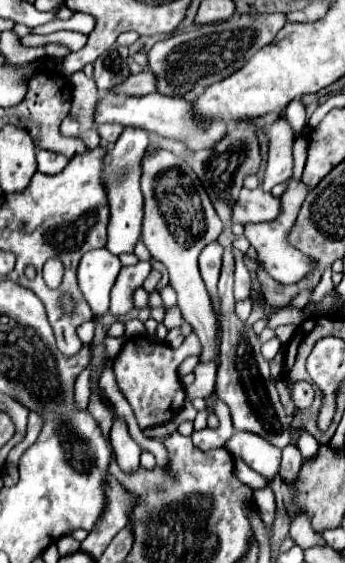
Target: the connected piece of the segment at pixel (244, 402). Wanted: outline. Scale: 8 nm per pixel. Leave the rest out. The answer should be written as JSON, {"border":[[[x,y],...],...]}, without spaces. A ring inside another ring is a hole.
{"border":[[[230,227],[222,231],[218,237],[218,243],[224,247],[224,261],[222,261],[222,275],[218,281],[218,293],[222,301],[222,313],[220,313],[220,325],[222,325],[222,345],[220,345],[220,367],[218,367],[218,379],[216,389],[218,397],[230,407],[234,431],[248,431],[264,437],[268,443],[272,443],[278,449],[284,449],[290,443],[290,419],[286,417],[282,403],[278,399],[274,379],[270,379],[268,361],[260,353],[260,341],[252,327],[246,325],[246,321],[240,321],[234,313],[234,295],[232,295],[232,283],[234,283],[234,251],[232,251],[234,233]]]}

